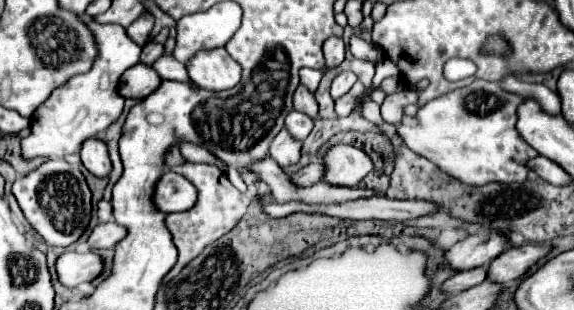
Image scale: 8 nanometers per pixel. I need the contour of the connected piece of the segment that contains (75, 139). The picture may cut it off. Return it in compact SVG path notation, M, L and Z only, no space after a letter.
M87 24L97 42L97 58L89 72L75 74L51 92L51 96L39 106L31 118L31 134L21 140L21 150L25 158L65 158L67 154L79 154L85 140L95 138L99 132L107 130L123 112L123 98L117 94L117 84L121 74L139 62L141 48L127 36L125 28L119 24Z

